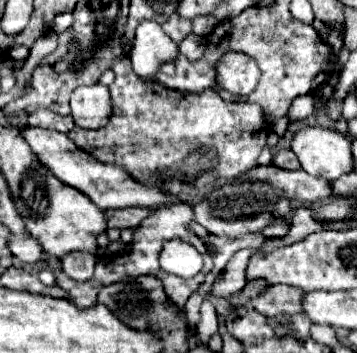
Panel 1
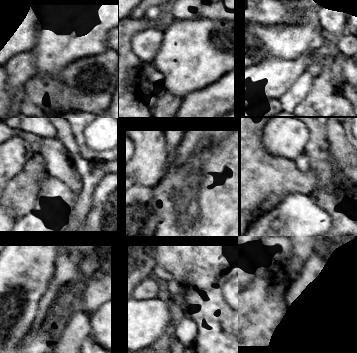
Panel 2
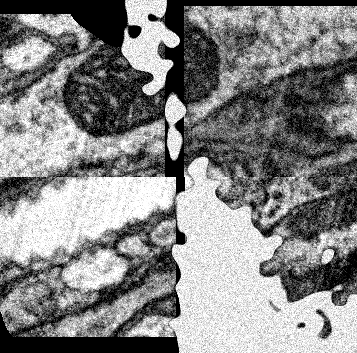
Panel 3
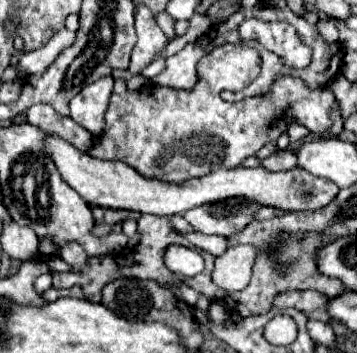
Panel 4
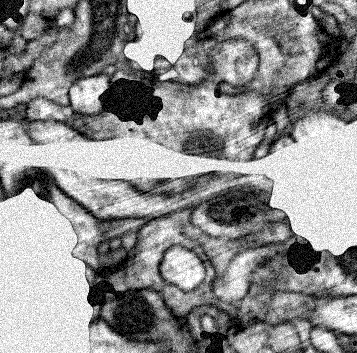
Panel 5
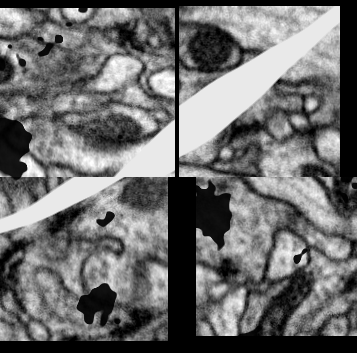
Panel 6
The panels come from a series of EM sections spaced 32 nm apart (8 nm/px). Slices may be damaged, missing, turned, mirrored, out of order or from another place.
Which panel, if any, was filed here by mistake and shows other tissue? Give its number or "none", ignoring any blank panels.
3

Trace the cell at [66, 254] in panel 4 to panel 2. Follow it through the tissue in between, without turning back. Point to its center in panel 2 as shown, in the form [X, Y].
[144, 44]

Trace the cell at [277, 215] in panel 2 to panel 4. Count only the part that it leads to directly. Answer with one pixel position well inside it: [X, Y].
[151, 41]

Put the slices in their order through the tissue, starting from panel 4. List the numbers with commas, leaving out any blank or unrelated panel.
4, 6, 5, 1, 2

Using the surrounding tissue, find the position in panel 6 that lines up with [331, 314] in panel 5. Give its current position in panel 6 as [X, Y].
[24, 21]

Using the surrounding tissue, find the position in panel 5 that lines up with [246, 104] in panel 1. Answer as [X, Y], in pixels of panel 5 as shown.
[245, 95]

